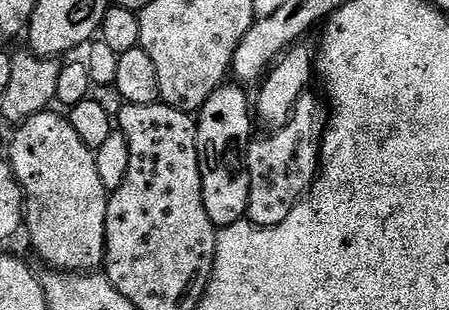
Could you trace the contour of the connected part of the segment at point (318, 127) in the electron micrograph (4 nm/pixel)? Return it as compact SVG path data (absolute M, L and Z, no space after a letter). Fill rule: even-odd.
M304 93L297 101L289 121L281 129L264 134L264 139L252 138L247 146L247 162L245 173L249 177L249 205L247 206L246 218L257 227L276 227L293 213L293 209L307 194L315 176L319 174L319 147L323 144L323 134L327 132L329 107L322 98Z

